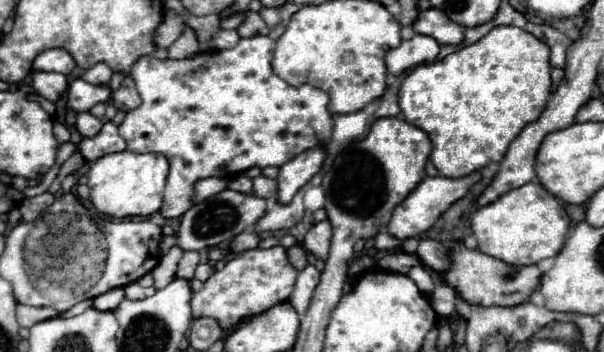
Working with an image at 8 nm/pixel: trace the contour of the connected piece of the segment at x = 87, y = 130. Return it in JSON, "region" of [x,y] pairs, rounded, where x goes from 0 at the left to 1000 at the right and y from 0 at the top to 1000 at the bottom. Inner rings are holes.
{"region":[[[131,321],[127,327],[127,372],[137,384],[137,389],[154,389],[164,378],[171,344],[161,338],[157,327],[151,321]]]}

